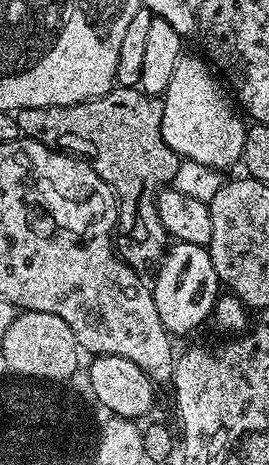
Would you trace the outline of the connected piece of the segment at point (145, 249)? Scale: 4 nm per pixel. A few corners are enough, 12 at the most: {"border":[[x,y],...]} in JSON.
{"border":[[137,87],[16,112],[24,138],[72,153],[119,204],[115,250],[160,264],[159,189],[181,156],[162,100]]}

